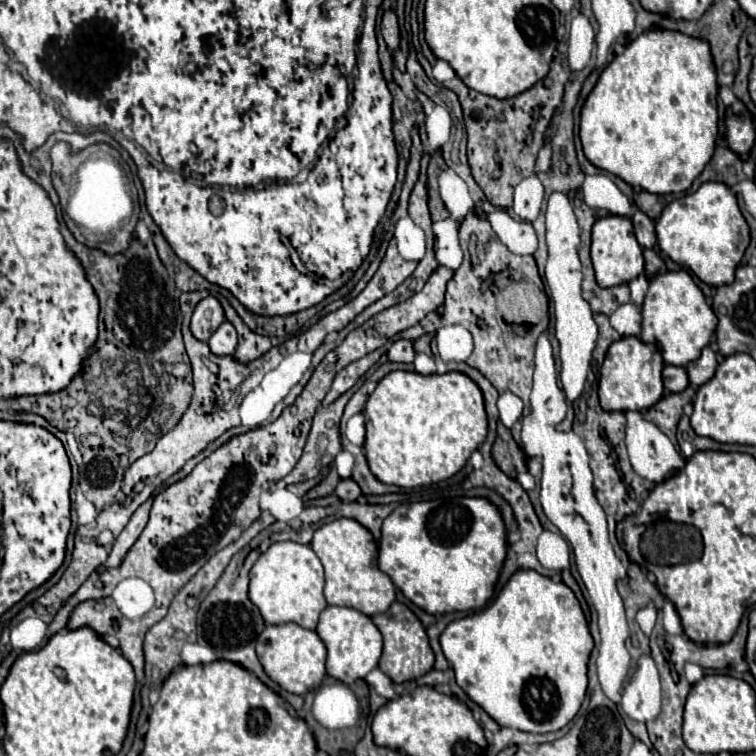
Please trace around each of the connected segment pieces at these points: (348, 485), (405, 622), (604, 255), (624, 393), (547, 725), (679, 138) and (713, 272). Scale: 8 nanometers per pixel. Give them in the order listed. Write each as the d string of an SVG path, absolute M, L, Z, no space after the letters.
M342 479L338 483L338 487L336 487L336 495L342 501L356 501L362 495L362 491L360 491L360 487L358 487L358 483L354 479Z
M392 603L392 607L386 613L372 615L374 625L380 629L384 637L384 653L380 657L380 669L394 681L404 683L422 677L434 667L434 651L428 643L428 635L420 619L402 603Z
M608 215L594 223L592 227L592 263L594 263L596 281L600 287L614 287L620 283L628 283L640 273L644 273L642 247L636 241L632 221L628 217Z
M622 337L608 347L606 359L600 369L600 405L606 411L642 411L652 407L662 395L662 369L664 359L654 343L644 343L638 337Z
M516 571L488 607L452 621L440 635L440 645L462 691L502 727L530 733L558 731L578 713L586 697L588 661L594 649L588 621L570 587L536 571Z
M648 29L638 35L600 73L596 89L580 113L580 141L588 161L606 169L628 185L650 193L682 193L702 173L714 155L718 133L718 83L710 43L668 29Z
M702 183L696 193L674 199L656 219L660 249L676 263L686 265L700 281L720 287L734 281L736 265L750 243L750 229L738 209L736 195L724 183Z

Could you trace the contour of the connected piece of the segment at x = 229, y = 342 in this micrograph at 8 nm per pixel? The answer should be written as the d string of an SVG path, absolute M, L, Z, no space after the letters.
M224 321L210 337L208 345L214 355L228 355L228 357L234 355L236 345L238 345L238 335L236 335L236 329L232 327L232 323Z

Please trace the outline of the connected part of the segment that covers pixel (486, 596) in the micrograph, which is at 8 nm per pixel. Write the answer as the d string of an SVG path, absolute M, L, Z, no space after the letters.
M454 497L454 499L446 499L446 501L422 501L422 503L402 503L398 505L386 519L382 525L382 539L380 539L380 553L378 553L378 567L380 571L384 571L386 575L390 575L390 579L394 581L394 585L420 609L424 609L426 613L452 613L452 611L472 611L472 609L480 609L484 607L492 595L494 595L494 587L500 575L500 569L506 561L506 527L502 521L502 515L498 511L498 507L494 503L490 503L486 497Z

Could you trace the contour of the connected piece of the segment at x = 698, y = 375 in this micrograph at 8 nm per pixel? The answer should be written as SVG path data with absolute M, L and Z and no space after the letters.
M704 347L702 349L702 355L688 363L686 365L686 371L688 371L688 377L690 377L690 383L700 387L702 383L710 381L714 377L714 371L718 367L718 361L716 361L716 353L710 349L710 347Z

